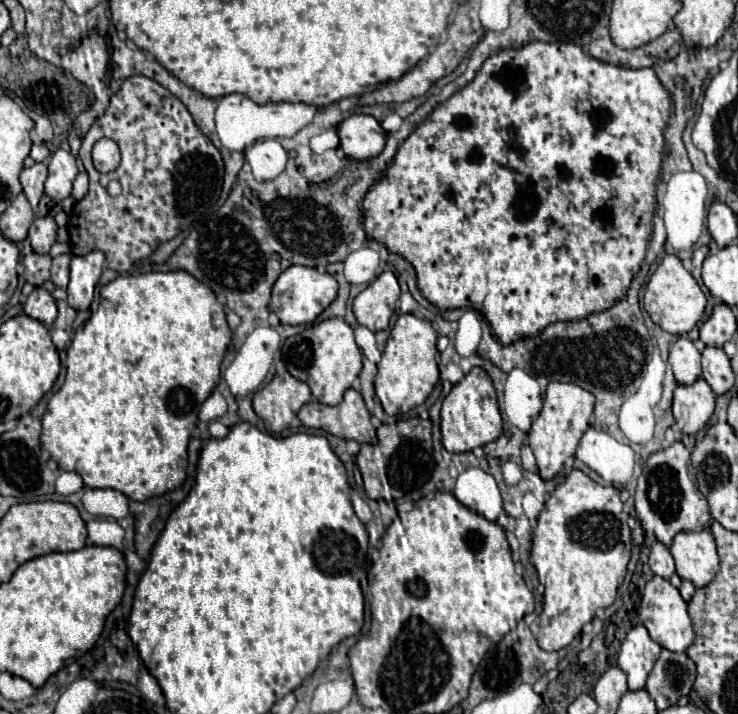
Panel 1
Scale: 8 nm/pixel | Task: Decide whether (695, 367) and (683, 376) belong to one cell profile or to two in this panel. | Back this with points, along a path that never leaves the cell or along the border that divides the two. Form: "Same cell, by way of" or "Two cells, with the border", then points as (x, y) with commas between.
Same cell, by way of (688, 370)

